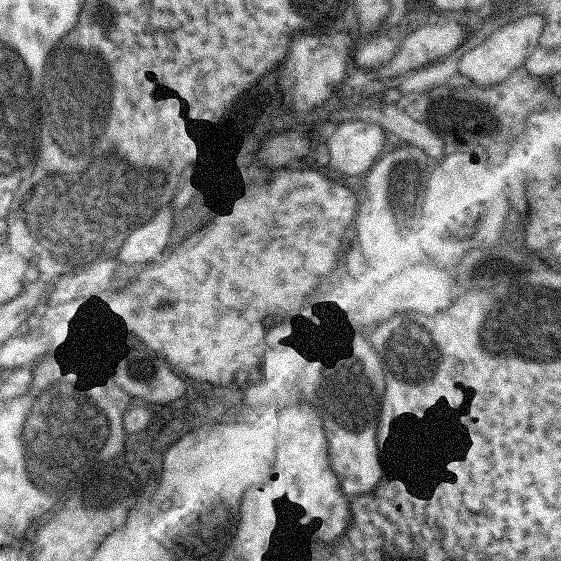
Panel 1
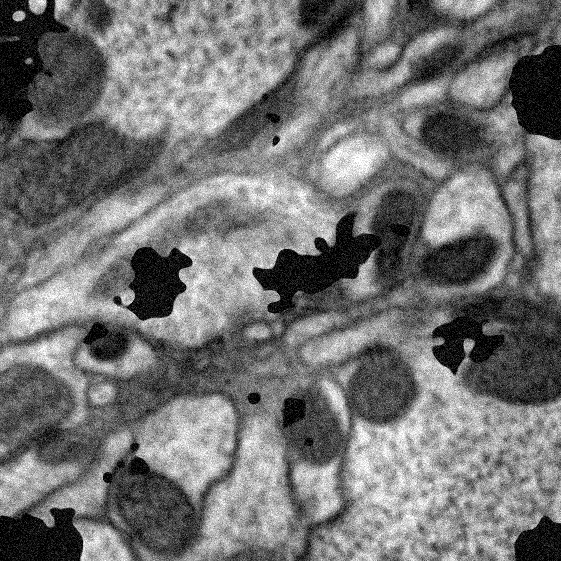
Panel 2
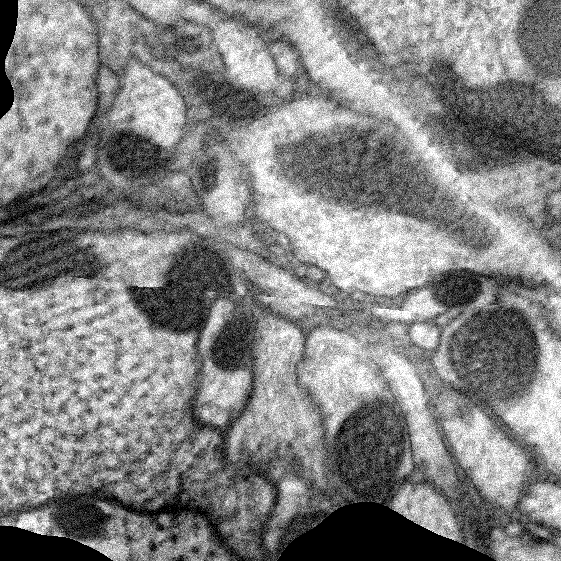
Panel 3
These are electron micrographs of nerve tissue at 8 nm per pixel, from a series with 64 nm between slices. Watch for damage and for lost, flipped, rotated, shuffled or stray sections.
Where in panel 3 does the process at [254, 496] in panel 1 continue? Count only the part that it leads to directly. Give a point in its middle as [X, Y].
[278, 419]

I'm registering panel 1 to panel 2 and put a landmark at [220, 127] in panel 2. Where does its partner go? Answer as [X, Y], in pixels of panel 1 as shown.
[226, 103]

